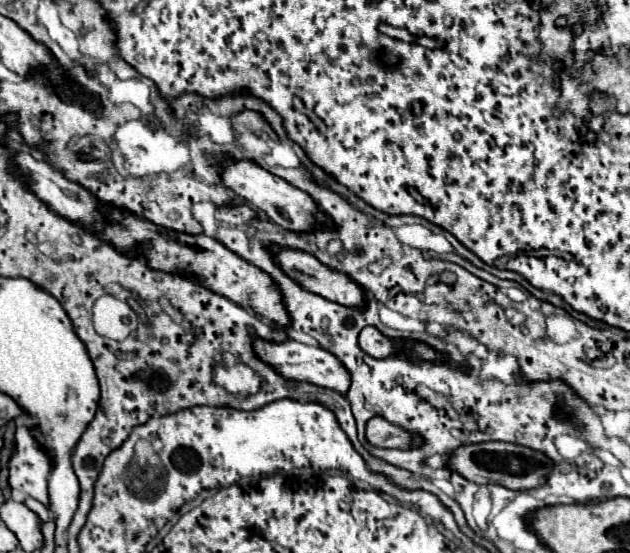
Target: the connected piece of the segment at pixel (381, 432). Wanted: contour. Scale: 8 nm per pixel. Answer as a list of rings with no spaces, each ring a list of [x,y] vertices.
[[[375,416],[367,422],[367,440],[379,448],[399,448],[399,450],[415,448],[415,444],[423,444],[419,436],[411,436],[411,432],[383,420],[381,416]]]

